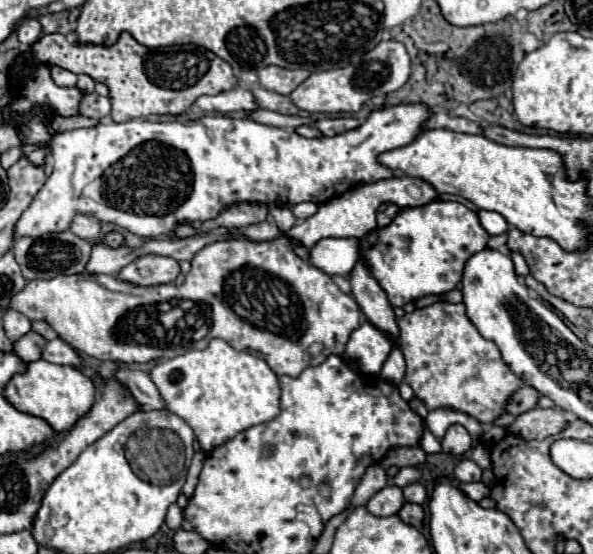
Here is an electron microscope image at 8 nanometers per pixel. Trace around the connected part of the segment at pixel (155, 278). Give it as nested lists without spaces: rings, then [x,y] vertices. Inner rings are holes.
[[[145,255],[137,257],[137,261],[129,263],[119,271],[119,279],[135,283],[135,285],[161,285],[161,283],[173,283],[175,277],[181,273],[179,261],[173,257],[163,255]]]

